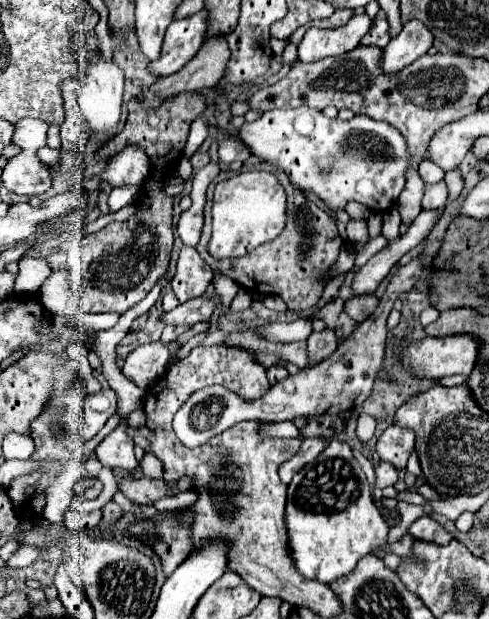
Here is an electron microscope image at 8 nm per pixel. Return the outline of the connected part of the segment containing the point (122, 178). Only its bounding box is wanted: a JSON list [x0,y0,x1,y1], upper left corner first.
[102,145,152,187]

